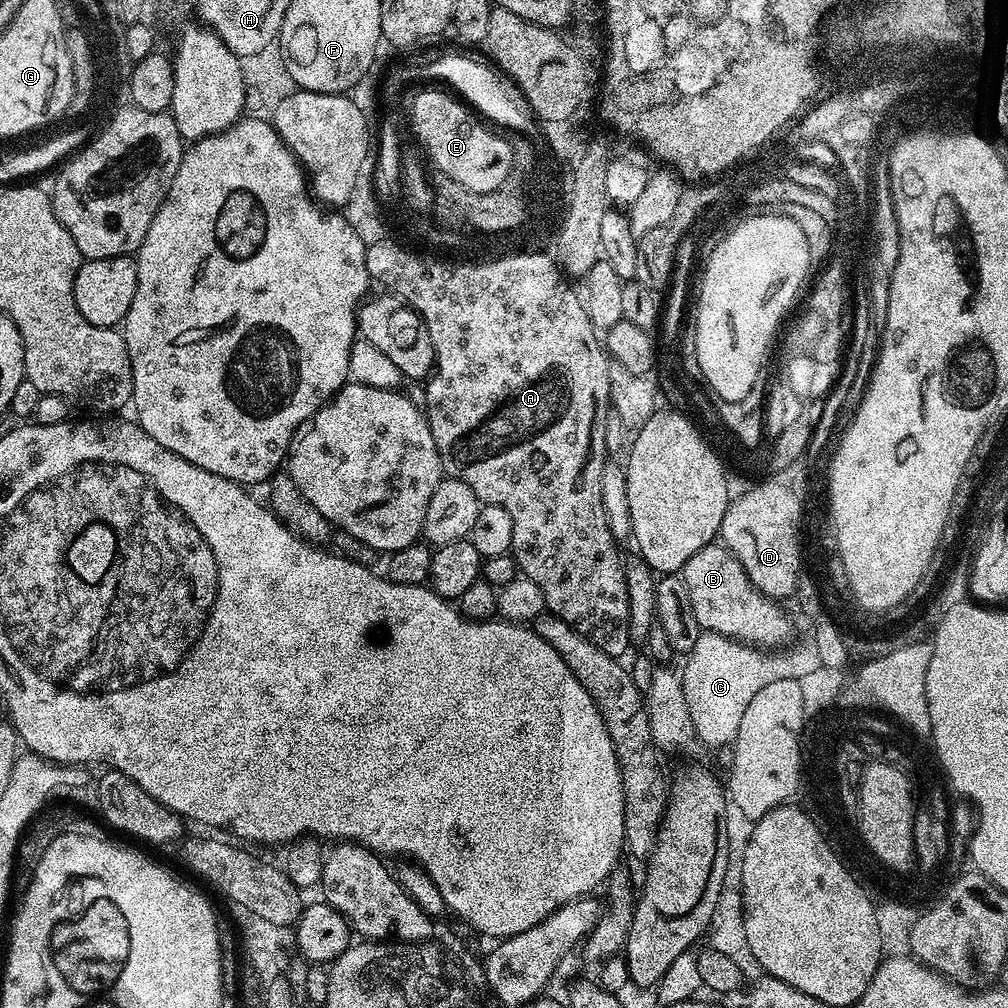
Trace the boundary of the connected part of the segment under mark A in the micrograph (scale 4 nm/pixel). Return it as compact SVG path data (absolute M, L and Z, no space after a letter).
M383 240L376 244L376 247L366 247L366 268L368 275L373 281L376 280L380 284L385 284L389 293L395 294L400 298L405 305L410 308L414 308L416 312L423 318L424 325L430 330L430 342L434 346L434 354L436 355L436 367L431 376L428 377L425 387L425 402L426 402L426 415L428 417L428 425L430 430L434 434L434 442L436 443L436 449L440 455L440 467L445 477L452 477L454 479L460 479L466 483L470 490L480 500L481 505L486 504L497 504L502 506L502 510L506 510L506 514L510 514L510 519L514 522L514 538L512 539L512 550L510 555L516 560L516 567L526 578L530 578L536 585L542 590L544 595L544 603L547 611L556 615L560 619L564 619L566 623L574 628L578 634L582 637L589 639L594 646L598 647L599 650L605 651L610 656L617 658L623 657L623 652L627 650L628 644L630 645L629 629L628 629L628 594L627 594L627 578L625 576L625 561L620 561L620 552L618 547L618 541L612 536L611 531L607 526L606 510L603 509L602 492L603 492L603 468L606 461L606 453L604 449L604 426L603 423L598 419L598 413L609 407L610 396L610 370L608 369L610 363L610 357L606 351L605 345L598 337L597 328L590 322L590 318L586 314L584 309L584 301L578 295L574 289L570 288L569 281L558 280L556 272L552 269L552 264L548 263L548 260L541 259L539 256L526 256L520 257L516 260L505 260L503 263L491 264L487 267L482 263L470 262L470 264L456 264L456 262L450 262L449 264L433 264L427 263L425 260L418 260L414 256L405 255L405 252L401 252L400 248L393 247Z

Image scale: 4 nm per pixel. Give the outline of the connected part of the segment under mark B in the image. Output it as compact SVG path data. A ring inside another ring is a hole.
M713 542L698 550L694 558L684 563L682 575L690 594L690 606L694 606L694 618L698 618L703 631L717 632L761 650L776 650L789 643L791 618L777 601L758 591L742 563L723 543Z

